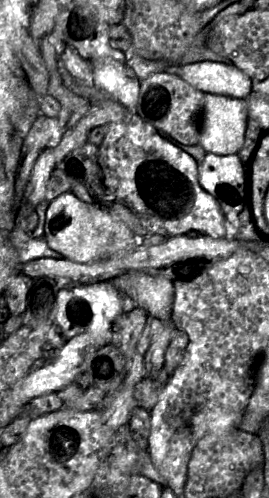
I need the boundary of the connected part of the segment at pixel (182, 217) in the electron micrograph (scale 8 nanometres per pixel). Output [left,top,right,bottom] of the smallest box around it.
[98,102,242,242]

